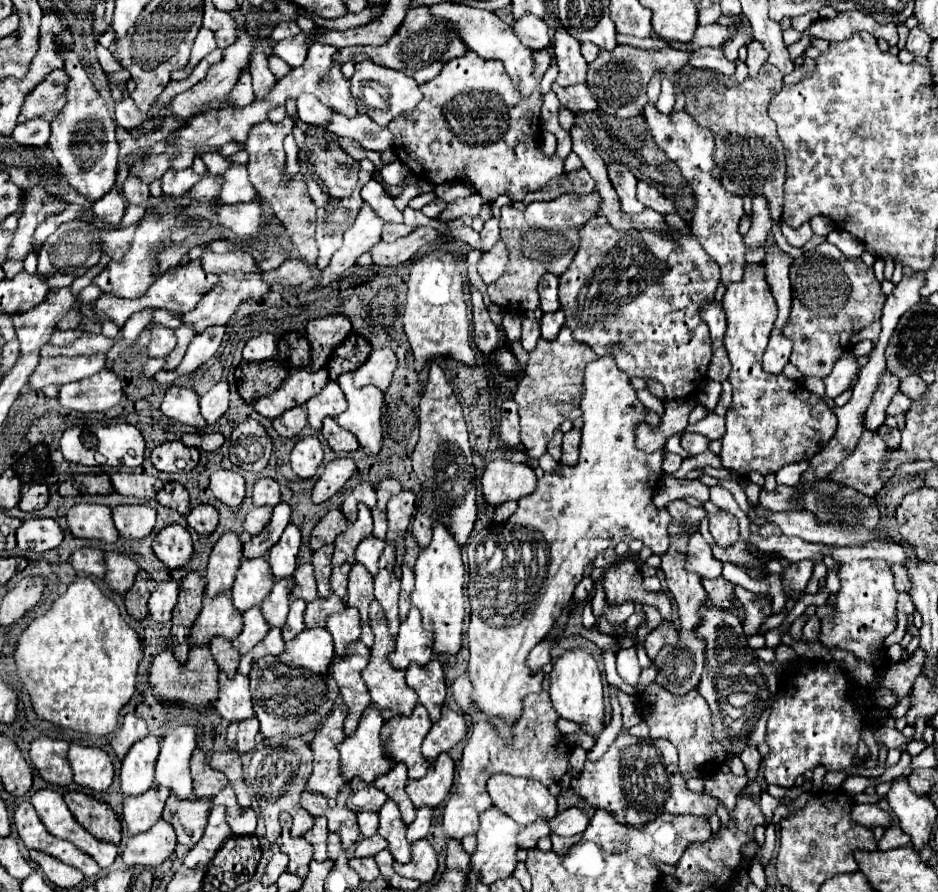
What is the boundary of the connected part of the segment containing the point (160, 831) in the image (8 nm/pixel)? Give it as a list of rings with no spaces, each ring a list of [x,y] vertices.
[[[160,818],[150,830],[128,838],[128,844],[122,852],[122,860],[128,868],[138,864],[156,868],[174,852],[174,848],[176,848],[176,832],[172,824]]]

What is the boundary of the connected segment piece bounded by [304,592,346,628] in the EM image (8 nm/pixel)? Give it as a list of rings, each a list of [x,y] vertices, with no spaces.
[[[332,592],[328,598],[316,598],[312,602],[308,602],[306,606],[306,614],[304,614],[304,624],[306,628],[316,628],[316,626],[324,626],[326,616],[330,616],[332,612],[340,612],[346,604],[342,600],[338,600],[338,596]]]

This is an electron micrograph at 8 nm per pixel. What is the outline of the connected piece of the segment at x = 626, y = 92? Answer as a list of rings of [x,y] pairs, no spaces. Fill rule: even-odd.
[[[620,44],[612,52],[600,50],[598,58],[588,68],[592,96],[596,98],[598,106],[602,110],[606,110],[608,114],[614,114],[618,118],[632,118],[632,116],[640,114],[644,108],[644,94],[646,94],[650,76],[656,70],[656,64],[660,64],[660,68],[664,68],[664,72],[676,74],[688,64],[690,56],[692,56],[692,52],[682,52],[682,50],[674,50],[674,48],[640,50],[640,48],[624,46],[624,44]]]

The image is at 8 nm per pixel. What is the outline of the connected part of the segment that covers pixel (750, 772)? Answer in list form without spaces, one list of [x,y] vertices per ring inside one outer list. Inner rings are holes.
[[[756,746],[744,748],[744,752],[740,754],[740,760],[742,760],[744,766],[746,766],[746,776],[750,776],[750,780],[754,780],[754,778],[756,778],[756,772],[758,772],[758,764],[760,764],[760,760],[762,760],[758,748],[756,748]]]

